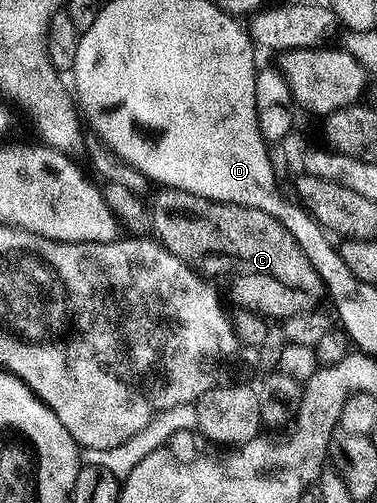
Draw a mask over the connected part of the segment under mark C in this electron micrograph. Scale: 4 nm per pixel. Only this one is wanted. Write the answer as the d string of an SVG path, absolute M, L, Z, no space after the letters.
M162 188L155 191L152 200L153 235L162 247L168 249L176 258L180 258L193 268L199 276L213 282L227 297L231 296L239 308L247 308L259 316L273 318L278 322L292 314L313 312L324 300L324 285L312 262L304 258L304 250L292 238L290 229L272 214L264 214L264 210L256 210L248 206L236 206L228 202L216 202L208 198L200 198L196 194L181 192L175 188Z

